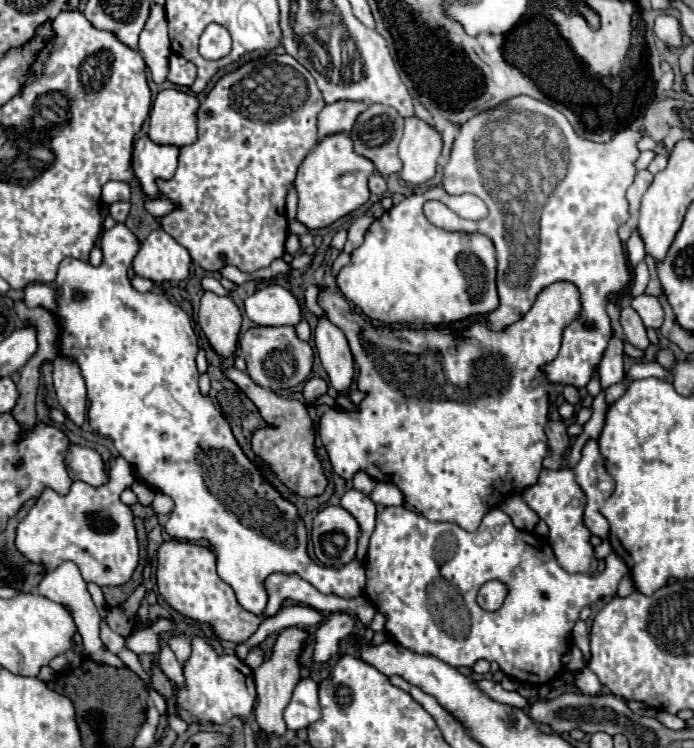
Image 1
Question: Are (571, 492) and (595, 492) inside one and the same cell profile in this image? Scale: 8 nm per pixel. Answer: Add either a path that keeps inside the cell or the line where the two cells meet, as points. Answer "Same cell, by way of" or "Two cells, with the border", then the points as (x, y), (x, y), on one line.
Two cells, with the border (573, 469), (576, 482), (585, 494), (584, 522), (593, 535)

